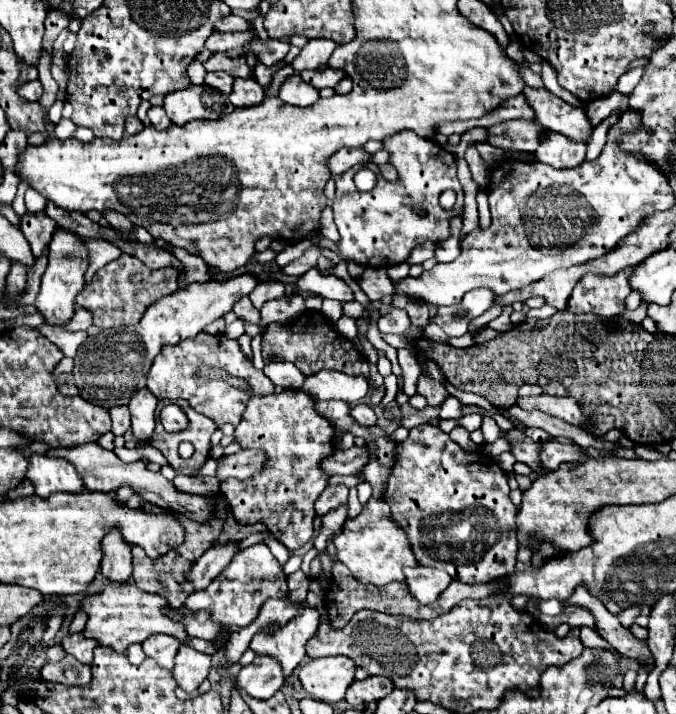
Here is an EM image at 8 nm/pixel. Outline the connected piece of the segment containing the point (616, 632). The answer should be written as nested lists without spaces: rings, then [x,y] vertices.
[[[578,587],[574,591],[574,595],[564,601],[564,605],[582,605],[586,609],[590,609],[596,617],[596,629],[598,633],[610,643],[612,649],[616,649],[620,655],[630,657],[630,659],[638,659],[642,663],[652,661],[652,651],[648,649],[646,639],[636,639],[632,635],[630,629],[626,629],[624,625],[620,625],[618,617],[614,613],[610,613],[596,597],[592,597],[584,587]]]

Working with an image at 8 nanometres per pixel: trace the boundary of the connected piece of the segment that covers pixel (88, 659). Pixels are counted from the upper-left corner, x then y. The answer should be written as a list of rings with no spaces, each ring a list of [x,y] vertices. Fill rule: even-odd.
[[[82,633],[66,635],[66,637],[62,639],[62,647],[64,647],[64,651],[70,653],[70,655],[74,655],[80,663],[86,663],[86,665],[92,663],[92,657],[94,657],[92,651],[94,651],[96,645],[98,645],[96,641],[84,637]]]

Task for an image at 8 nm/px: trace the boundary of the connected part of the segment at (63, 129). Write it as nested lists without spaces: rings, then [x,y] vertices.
[[[62,119],[62,121],[56,125],[54,131],[56,131],[56,137],[58,137],[58,139],[70,139],[76,129],[78,129],[78,127],[76,127],[76,123],[74,123],[72,119]]]

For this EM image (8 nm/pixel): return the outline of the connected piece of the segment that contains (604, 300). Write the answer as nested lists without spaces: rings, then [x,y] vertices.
[[[636,265],[632,269],[624,269],[624,273],[616,273],[616,277],[596,277],[594,273],[588,273],[588,277],[582,277],[578,285],[574,285],[572,295],[568,299],[568,311],[572,313],[594,313],[602,317],[616,317],[626,309],[626,297],[632,289],[628,289],[628,273],[634,273]]]

